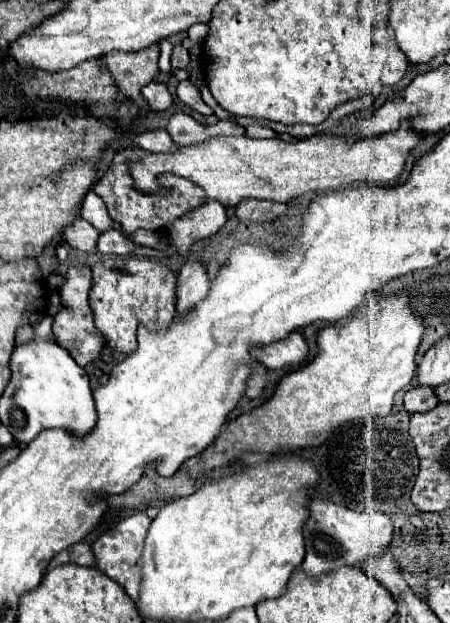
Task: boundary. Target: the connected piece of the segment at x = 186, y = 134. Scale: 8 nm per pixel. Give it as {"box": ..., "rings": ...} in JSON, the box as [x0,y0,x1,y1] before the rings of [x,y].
{"box":[167,113,245,145],"rings":[[[175,113],[169,119],[167,133],[175,145],[195,145],[219,135],[243,135],[245,129],[233,121],[217,121],[215,125],[201,125],[185,113]]]}

